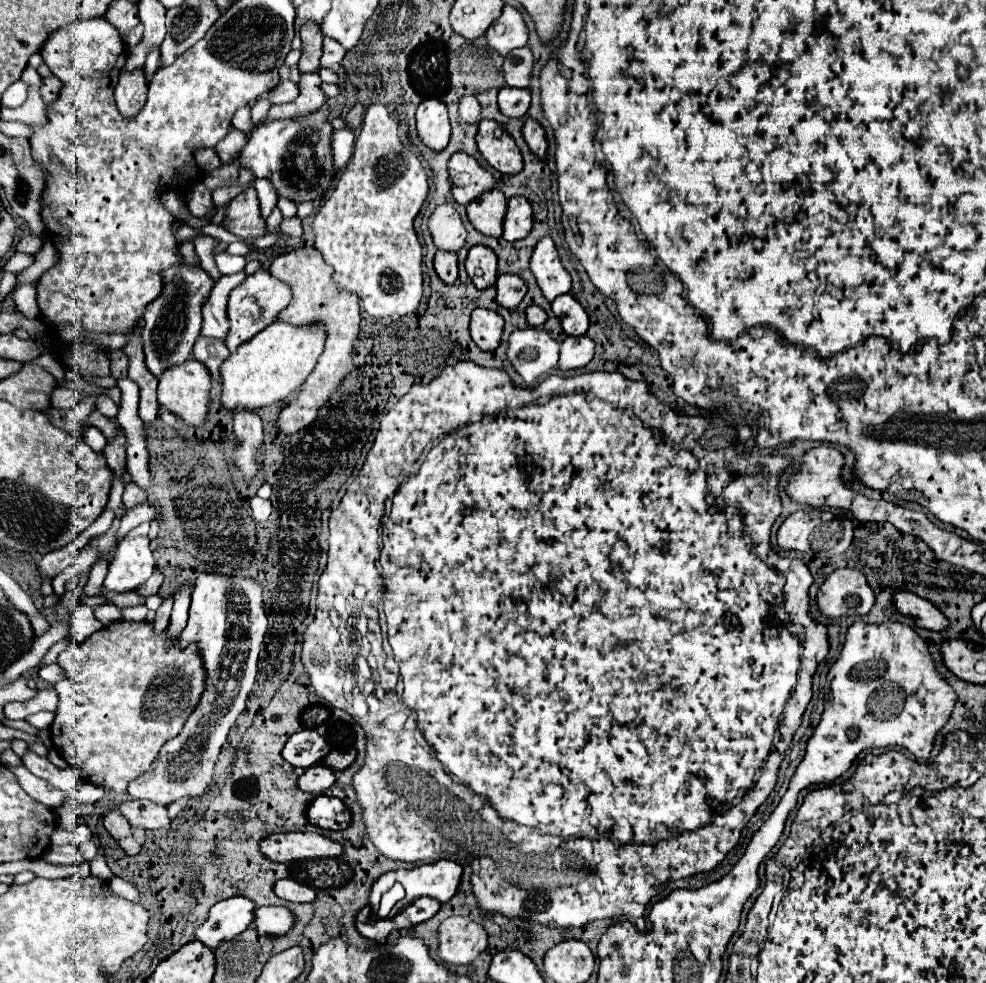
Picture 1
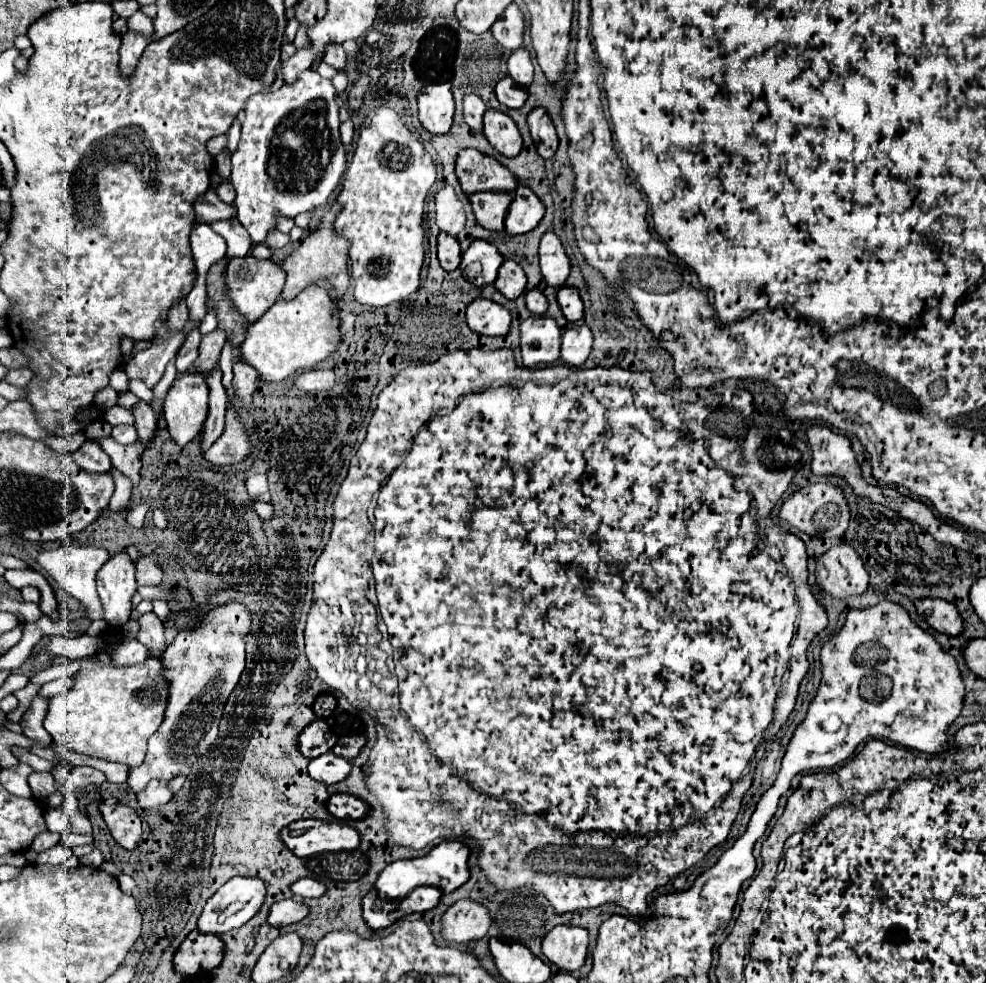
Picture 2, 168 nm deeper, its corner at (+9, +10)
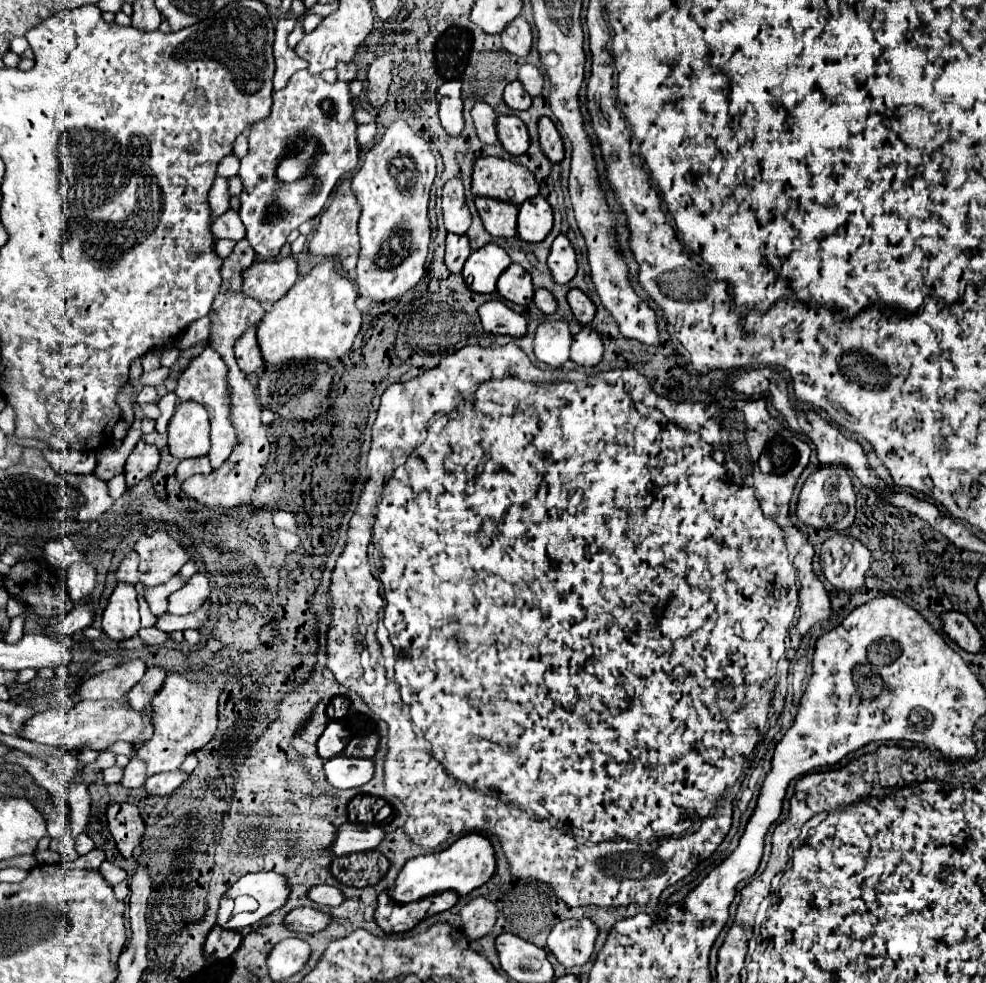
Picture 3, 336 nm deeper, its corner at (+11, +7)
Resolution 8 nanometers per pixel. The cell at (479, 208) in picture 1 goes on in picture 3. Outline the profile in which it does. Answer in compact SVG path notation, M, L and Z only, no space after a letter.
M477 196L475 206L489 234L505 236L505 238L515 236L515 224L517 224L517 212L519 212L517 206L495 198L485 198L485 196Z

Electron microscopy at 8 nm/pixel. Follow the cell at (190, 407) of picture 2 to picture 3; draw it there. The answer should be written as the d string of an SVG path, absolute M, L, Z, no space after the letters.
M179 402L167 434L167 448L179 460L209 452L209 418L199 402Z

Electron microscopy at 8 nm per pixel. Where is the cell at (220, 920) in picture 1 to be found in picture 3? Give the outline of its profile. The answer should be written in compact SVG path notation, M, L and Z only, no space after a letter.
M277 872L245 874L221 896L221 904L217 910L217 926L225 928L225 930L241 930L241 928L265 918L267 914L279 910L285 904L287 896L289 896L289 886L281 874L277 874Z

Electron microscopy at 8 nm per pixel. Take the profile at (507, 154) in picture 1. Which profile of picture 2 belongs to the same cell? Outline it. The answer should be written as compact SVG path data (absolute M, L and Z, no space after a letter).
M487 109L483 133L489 139L489 143L505 157L519 155L519 151L523 147L523 137L521 137L517 123L509 115L505 115L497 109Z

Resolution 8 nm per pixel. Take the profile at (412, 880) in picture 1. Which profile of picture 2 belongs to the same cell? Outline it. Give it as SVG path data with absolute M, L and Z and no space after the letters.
M445 841L437 847L433 847L427 855L417 857L417 859L403 859L403 861L395 861L391 865L385 867L383 875L379 875L375 887L379 893L387 895L389 899L405 899L413 889L423 887L423 885L431 885L441 889L443 893L451 893L457 887L461 887L463 883L467 883L467 879L471 877L469 873L469 847L459 843L459 841Z

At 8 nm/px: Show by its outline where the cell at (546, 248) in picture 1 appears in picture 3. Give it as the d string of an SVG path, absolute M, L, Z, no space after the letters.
M559 234L553 240L549 258L547 258L547 266L551 270L551 276L557 284L567 284L575 272L577 272L577 262L575 262L575 250L569 244L569 238Z

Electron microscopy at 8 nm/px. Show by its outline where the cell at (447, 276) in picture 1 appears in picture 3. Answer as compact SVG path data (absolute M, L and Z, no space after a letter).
M447 234L447 250L445 250L445 266L453 272L459 274L463 270L465 260L469 258L469 240L467 236L457 236L457 234Z

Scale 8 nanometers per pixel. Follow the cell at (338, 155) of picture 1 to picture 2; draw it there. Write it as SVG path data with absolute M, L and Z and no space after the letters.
M349 119L349 121L345 121L345 123L341 125L341 139L343 139L345 147L351 147L351 145L353 145L353 137L355 137L355 125L353 125L353 121Z

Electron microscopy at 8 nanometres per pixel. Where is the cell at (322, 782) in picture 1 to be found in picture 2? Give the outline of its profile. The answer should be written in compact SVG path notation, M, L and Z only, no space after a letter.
M333 751L321 755L321 757L315 757L311 759L309 763L309 775L315 779L315 781L321 781L321 783L327 783L327 785L333 785L333 783L339 783L343 781L349 773L351 773L351 761L335 755Z

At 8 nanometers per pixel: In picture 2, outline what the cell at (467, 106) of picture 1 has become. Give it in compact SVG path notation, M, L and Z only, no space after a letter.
M467 95L463 99L463 115L465 115L465 123L475 129L475 131L483 131L483 113L487 111L485 101L477 95Z

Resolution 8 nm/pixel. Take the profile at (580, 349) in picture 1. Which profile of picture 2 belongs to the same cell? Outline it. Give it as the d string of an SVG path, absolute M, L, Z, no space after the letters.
M587 325L571 327L563 333L563 347L561 347L561 359L569 363L571 367L581 367L593 347L593 335Z

